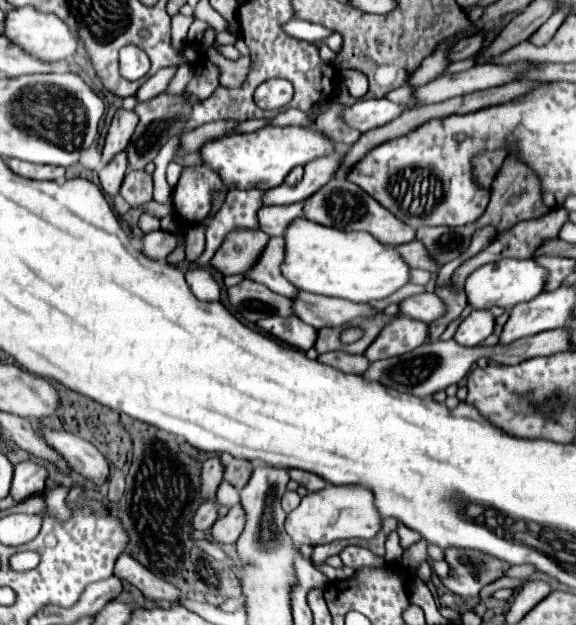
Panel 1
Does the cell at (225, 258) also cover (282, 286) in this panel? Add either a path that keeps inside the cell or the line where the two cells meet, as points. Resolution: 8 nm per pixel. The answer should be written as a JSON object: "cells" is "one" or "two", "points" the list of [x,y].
{"cells":"two","points":[[243,274],[252,268],[253,262],[258,260],[262,249],[266,247],[270,237]]}

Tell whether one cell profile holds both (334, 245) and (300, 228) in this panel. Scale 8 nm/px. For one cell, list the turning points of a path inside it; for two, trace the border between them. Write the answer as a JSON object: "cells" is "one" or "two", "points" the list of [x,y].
{"cells":"one","points":[[317,237]]}

